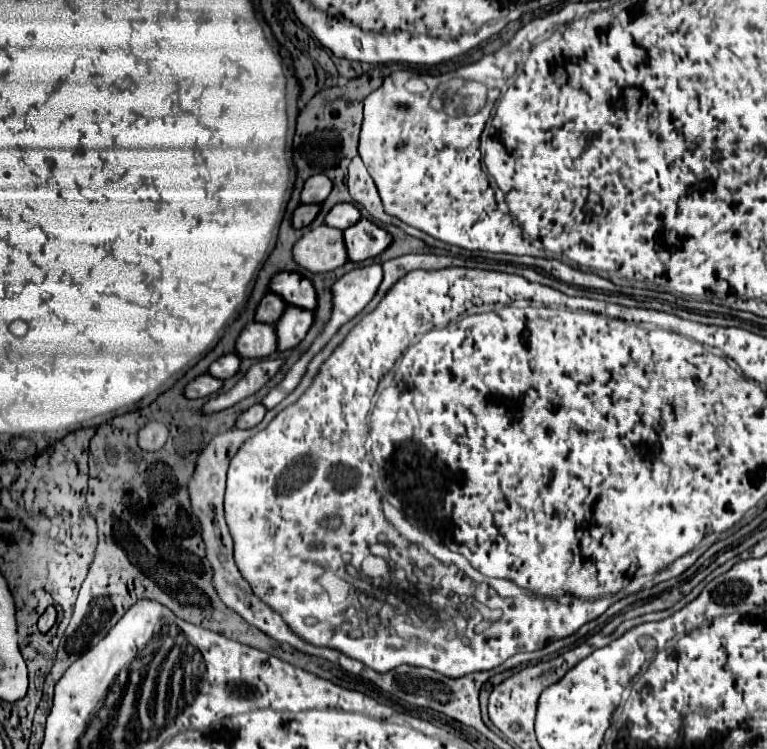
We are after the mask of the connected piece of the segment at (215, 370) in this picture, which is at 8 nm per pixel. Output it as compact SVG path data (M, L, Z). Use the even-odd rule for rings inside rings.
M226 354L226 356L218 358L218 360L208 368L208 374L226 380L226 378L232 378L238 370L240 370L240 356L238 356L238 354Z

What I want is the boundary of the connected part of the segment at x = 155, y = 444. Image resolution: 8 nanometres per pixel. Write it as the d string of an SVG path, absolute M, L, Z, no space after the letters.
M162 422L146 424L138 434L138 444L142 450L160 450L168 440L168 428Z

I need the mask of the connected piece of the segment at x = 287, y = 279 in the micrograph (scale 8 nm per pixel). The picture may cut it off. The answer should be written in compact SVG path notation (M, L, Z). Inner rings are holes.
M278 272L270 282L270 290L280 294L284 302L300 306L300 308L316 310L318 306L314 284L298 272Z

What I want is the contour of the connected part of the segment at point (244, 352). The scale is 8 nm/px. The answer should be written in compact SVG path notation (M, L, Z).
M250 322L236 340L236 352L242 358L268 358L278 350L276 326Z

